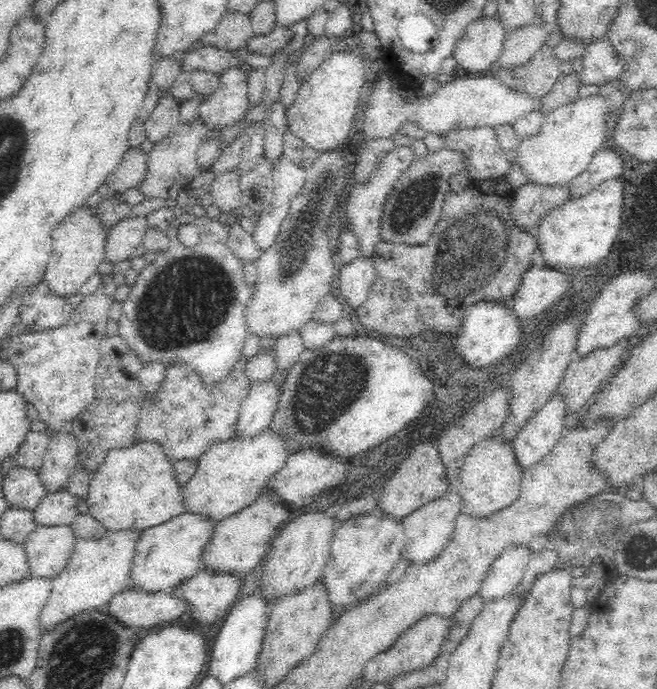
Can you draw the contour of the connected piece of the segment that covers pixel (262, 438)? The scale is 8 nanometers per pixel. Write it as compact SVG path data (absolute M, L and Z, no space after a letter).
M262 432L258 436L252 436L248 440L228 440L214 444L210 450L206 450L197 458L198 468L191 474L190 480L179 486L179 504L184 514L191 514L191 516L198 516L199 520L209 522L209 524L216 524L224 520L230 514L238 512L241 508L248 506L255 498L261 495L261 486L266 479L280 470L284 466L286 457L290 452L285 450L285 444L279 440L279 436L269 434L269 432Z

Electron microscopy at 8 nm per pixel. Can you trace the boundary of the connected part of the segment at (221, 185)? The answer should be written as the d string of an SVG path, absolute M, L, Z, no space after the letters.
M234 169L220 174L212 182L210 195L214 201L213 206L227 215L242 207L241 191L239 188L240 174Z

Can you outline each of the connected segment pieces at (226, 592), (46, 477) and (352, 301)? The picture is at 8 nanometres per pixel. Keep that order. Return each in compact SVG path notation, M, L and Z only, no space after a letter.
M200 569L192 578L172 588L170 593L174 598L185 602L189 625L190 622L194 622L196 626L208 628L210 624L216 624L216 622L223 620L228 606L240 595L239 585L240 581L238 578L211 576L209 572Z
M61 431L49 439L42 466L36 470L38 480L47 494L65 490L74 470L76 470L77 442L73 435Z
M371 259L352 260L339 269L338 290L335 293L341 302L356 311L366 302L373 276Z

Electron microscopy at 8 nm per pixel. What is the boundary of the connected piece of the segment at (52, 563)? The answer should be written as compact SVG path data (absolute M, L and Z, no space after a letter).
M37 526L22 545L29 577L56 578L66 566L75 542L69 526Z

